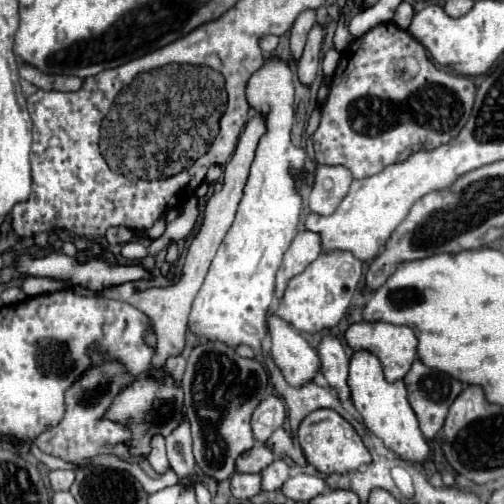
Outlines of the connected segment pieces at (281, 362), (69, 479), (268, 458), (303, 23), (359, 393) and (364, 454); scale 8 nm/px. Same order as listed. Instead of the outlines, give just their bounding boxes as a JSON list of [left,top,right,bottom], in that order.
[[268,316,322,386],[50,470,74,490],[236,444,274,472],[290,10,316,64],[348,350,430,464],[298,410,372,474]]

